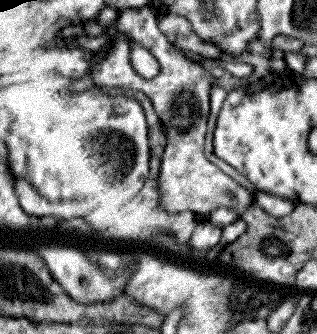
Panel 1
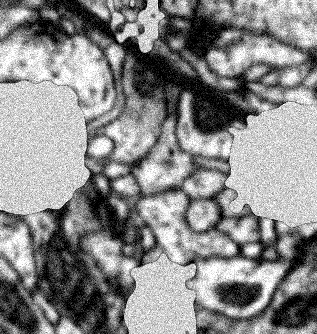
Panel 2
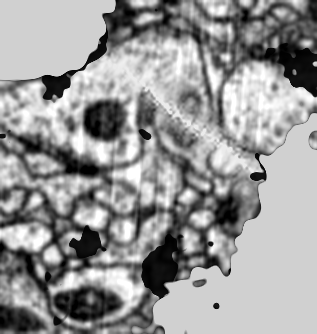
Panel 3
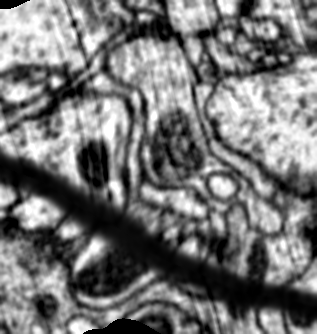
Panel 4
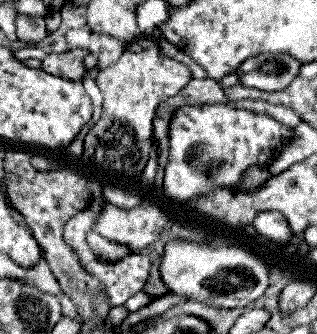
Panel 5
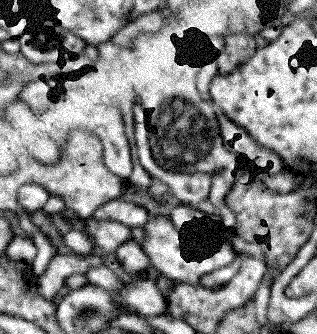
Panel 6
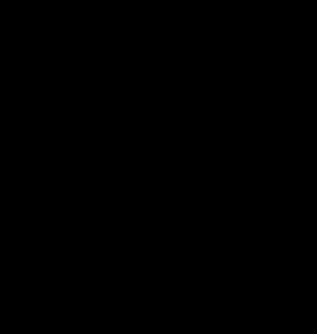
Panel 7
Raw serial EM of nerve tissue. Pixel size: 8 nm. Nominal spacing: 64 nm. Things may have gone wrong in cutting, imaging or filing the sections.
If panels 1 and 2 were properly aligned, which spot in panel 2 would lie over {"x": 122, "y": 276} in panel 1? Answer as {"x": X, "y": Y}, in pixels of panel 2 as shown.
{"x": 204, "y": 287}

